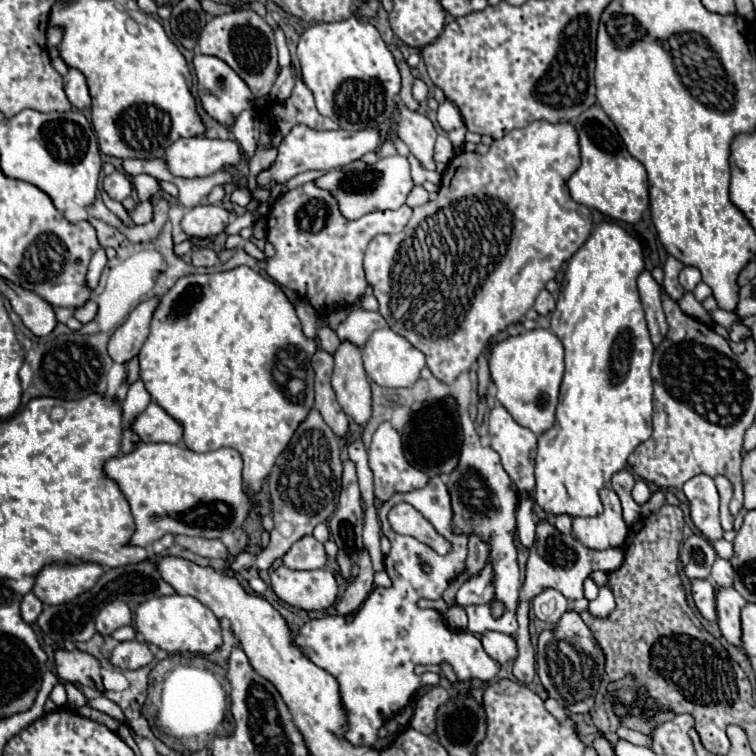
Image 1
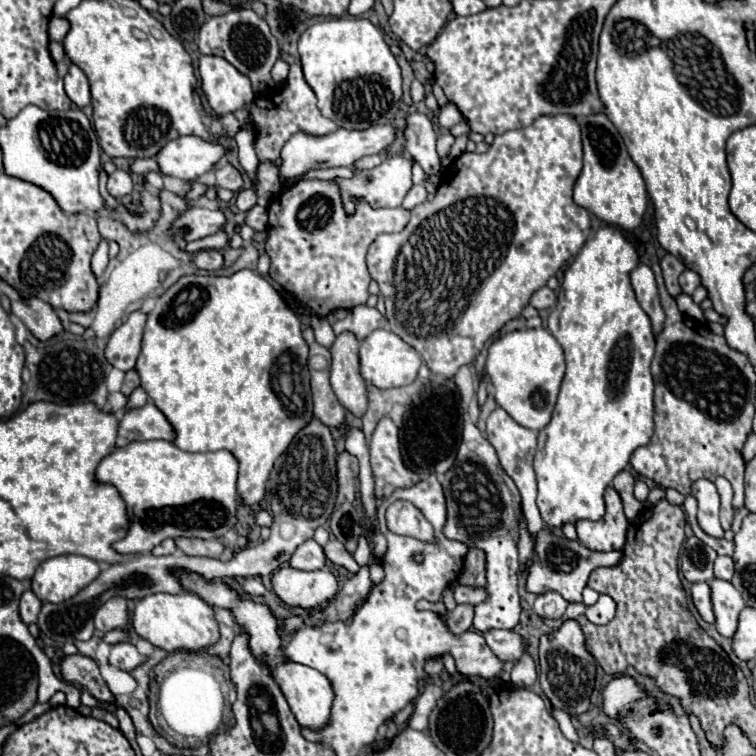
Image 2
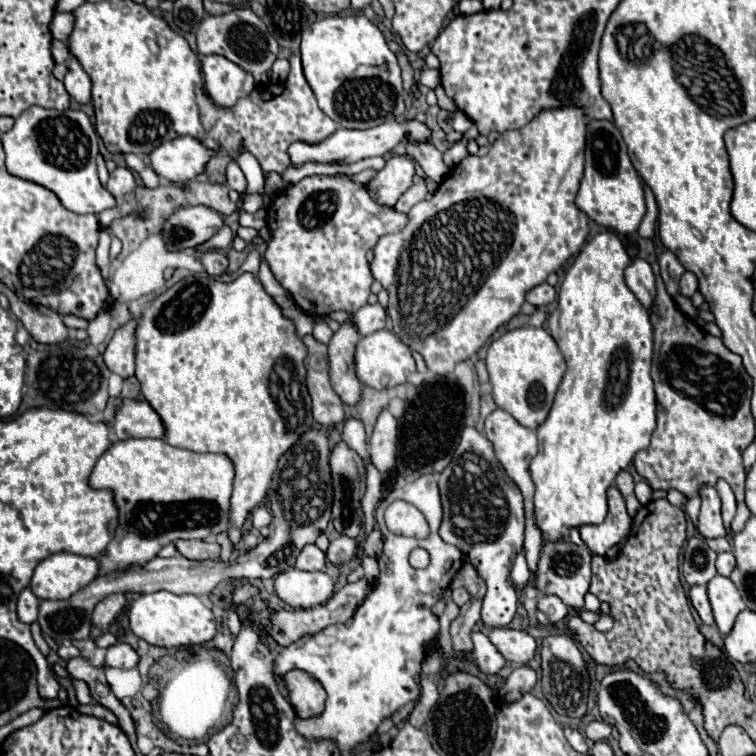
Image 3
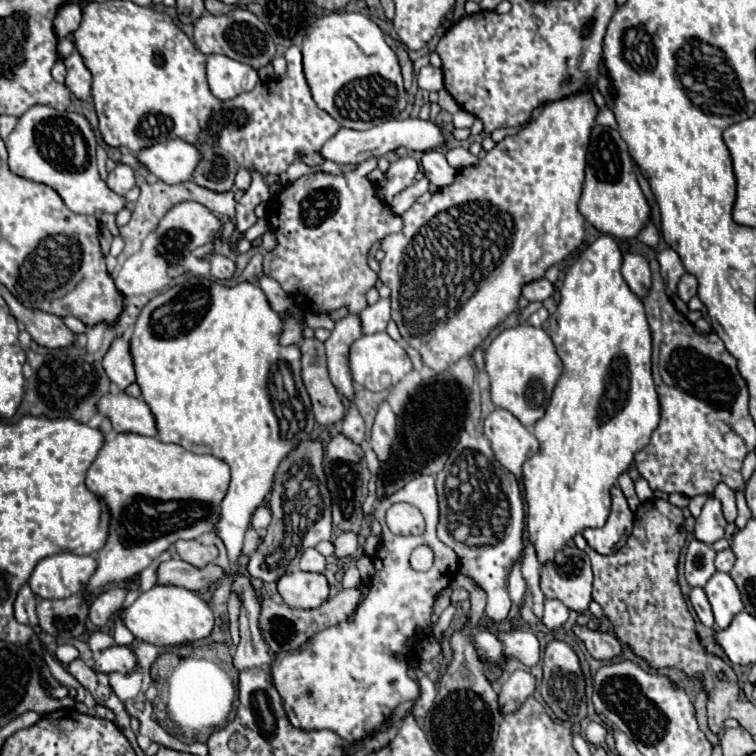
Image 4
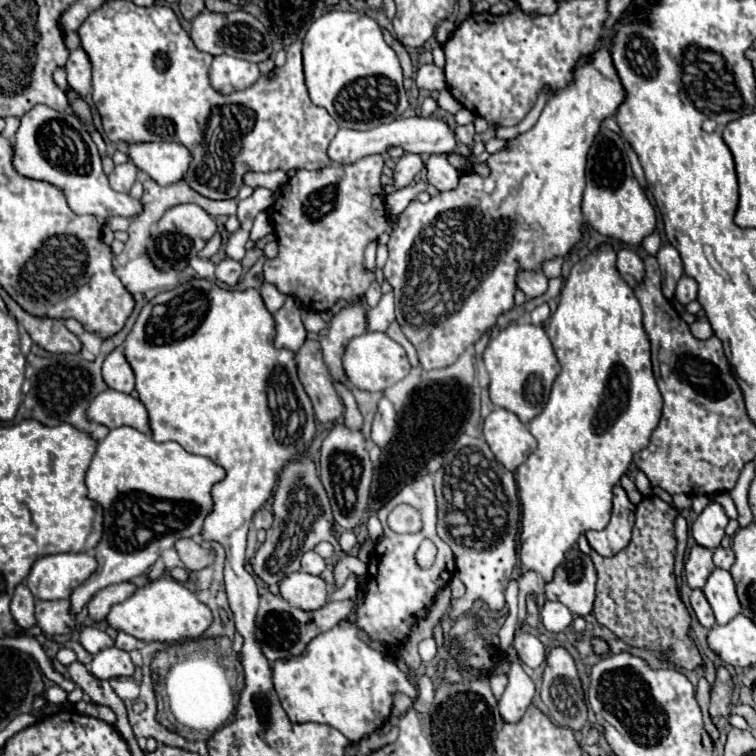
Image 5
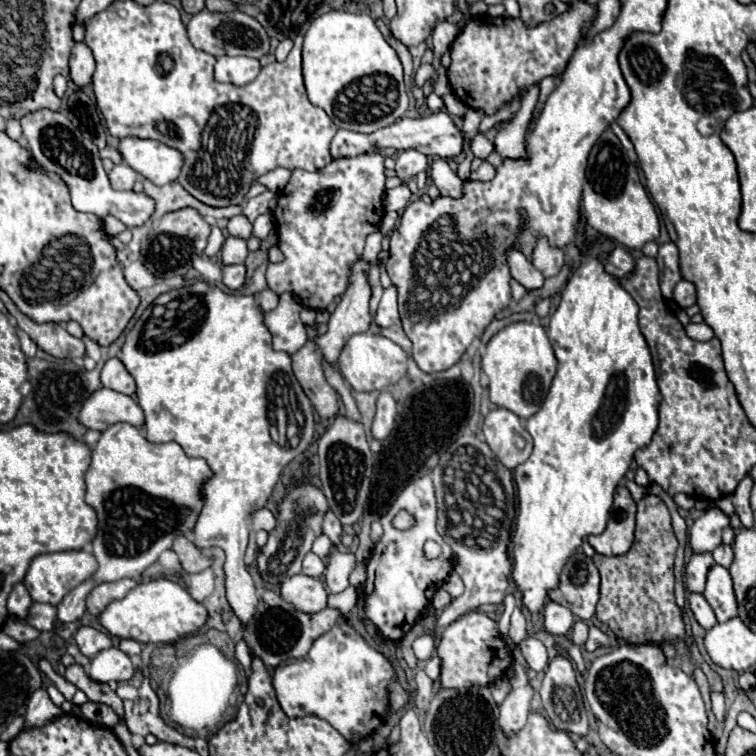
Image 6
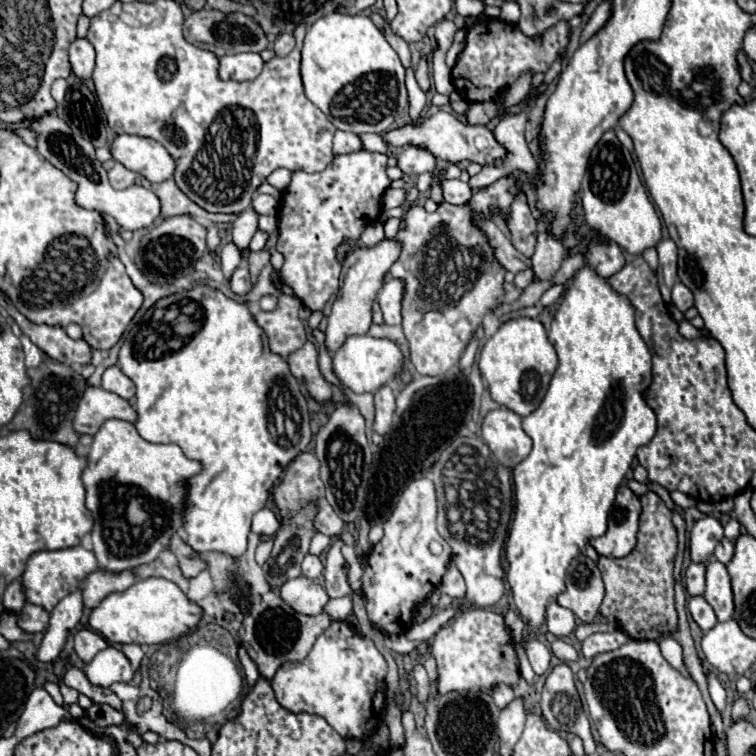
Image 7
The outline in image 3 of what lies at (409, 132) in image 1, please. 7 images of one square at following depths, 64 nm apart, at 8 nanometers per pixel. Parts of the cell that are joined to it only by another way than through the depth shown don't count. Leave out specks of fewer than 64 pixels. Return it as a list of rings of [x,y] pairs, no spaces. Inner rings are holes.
[[[408,144],[408,154],[420,164],[424,174],[440,184],[450,174],[450,168],[442,160],[442,152],[434,148],[434,144]]]

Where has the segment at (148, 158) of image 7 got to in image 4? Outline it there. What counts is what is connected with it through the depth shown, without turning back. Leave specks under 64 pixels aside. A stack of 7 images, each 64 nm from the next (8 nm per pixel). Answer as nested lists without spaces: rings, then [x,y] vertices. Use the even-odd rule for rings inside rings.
[[[166,140],[142,148],[136,154],[138,162],[166,184],[178,184],[190,180],[200,154],[184,140]]]

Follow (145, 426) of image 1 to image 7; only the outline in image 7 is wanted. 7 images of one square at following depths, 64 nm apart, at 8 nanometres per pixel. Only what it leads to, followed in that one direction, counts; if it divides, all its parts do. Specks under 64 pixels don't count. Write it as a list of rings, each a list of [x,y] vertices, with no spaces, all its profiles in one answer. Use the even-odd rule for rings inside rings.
[[[86,384],[84,394],[82,394],[82,398],[78,402],[78,408],[76,408],[74,422],[72,422],[74,432],[80,434],[80,436],[82,434],[92,436],[92,434],[98,432],[100,424],[108,418],[134,422],[136,412],[126,400],[120,400],[120,396]]]

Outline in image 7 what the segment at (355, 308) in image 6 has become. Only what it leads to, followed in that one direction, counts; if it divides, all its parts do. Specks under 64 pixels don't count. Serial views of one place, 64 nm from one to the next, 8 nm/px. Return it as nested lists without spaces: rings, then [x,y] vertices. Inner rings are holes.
[[[384,238],[376,246],[360,244],[356,250],[352,250],[346,256],[340,272],[340,288],[332,304],[332,312],[328,316],[328,328],[326,328],[328,352],[336,352],[336,348],[340,348],[340,344],[344,344],[344,340],[352,334],[368,332],[372,324],[372,304],[378,296],[378,290],[384,284],[384,276],[390,272],[390,266],[400,258],[400,254],[402,254],[402,244],[396,238]]]

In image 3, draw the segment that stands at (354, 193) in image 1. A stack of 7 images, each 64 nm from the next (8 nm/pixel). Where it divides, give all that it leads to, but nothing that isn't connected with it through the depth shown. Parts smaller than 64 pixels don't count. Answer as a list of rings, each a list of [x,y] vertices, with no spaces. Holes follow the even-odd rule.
[[[392,156],[378,176],[366,184],[370,196],[382,206],[394,206],[396,200],[412,186],[414,162],[408,156]]]

